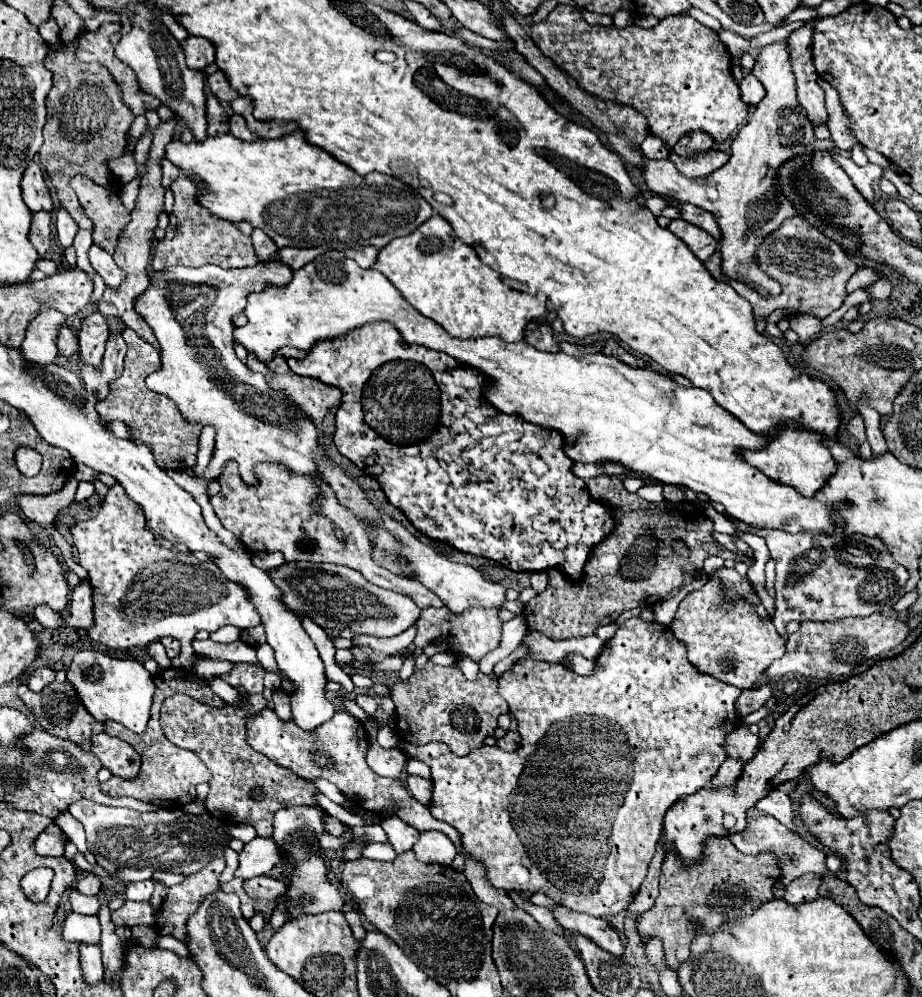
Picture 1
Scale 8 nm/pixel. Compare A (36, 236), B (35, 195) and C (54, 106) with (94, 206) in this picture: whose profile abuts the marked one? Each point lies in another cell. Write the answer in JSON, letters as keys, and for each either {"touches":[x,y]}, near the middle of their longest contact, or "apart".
{"A":"apart","B":"apart","C":{"touches":[80,201]}}

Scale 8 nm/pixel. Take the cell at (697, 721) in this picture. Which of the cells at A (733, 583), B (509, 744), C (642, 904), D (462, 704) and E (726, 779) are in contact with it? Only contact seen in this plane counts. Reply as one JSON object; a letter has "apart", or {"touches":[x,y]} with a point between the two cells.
{"A":{"touches":[696,667]},"B":{"touches":[514,749]},"C":{"touches":[643,878]},"D":{"touches":[445,743]},"E":{"touches":[717,772]}}

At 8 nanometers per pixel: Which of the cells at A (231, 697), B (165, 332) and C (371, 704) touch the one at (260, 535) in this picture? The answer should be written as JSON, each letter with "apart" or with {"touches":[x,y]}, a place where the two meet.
{"A":"apart","B":{"touches":[240,475]},"C":"apart"}

